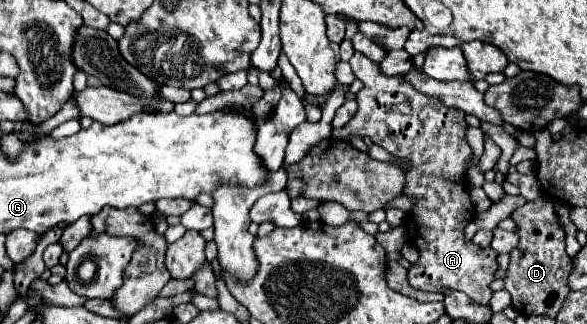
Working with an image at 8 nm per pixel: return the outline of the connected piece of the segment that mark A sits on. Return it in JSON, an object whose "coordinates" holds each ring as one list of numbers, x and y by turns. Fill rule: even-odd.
{"coordinates":[[354,53,350,59,350,65,354,69,354,75,364,83,364,89,356,95,356,101,358,101,356,115,350,119,350,123,346,127,334,129,332,137,336,137,336,139,348,139,350,135,370,137,372,143,384,147,390,155,396,157,394,165,404,169,406,187,404,187,402,195,414,199,414,207,410,211,412,219,406,219,406,237,408,237,408,243,412,243,420,253,420,259,416,261,416,265,412,265,408,269,408,283,414,289,422,289,422,291,436,291,436,293,462,291,474,303,490,305,490,299,492,299,490,283,494,281,494,275,498,271,498,261,496,261,498,253,494,253,492,249,482,249,478,245,474,247,470,241,464,239,464,229,476,215,472,201,470,201,470,193,468,193,468,189,464,189,464,185,466,185,464,169,466,169,466,161,472,157,472,149,466,141,468,125,464,121,464,113,460,109,450,109,450,107,442,105,438,99,432,99,432,97,426,97,426,95,414,91,414,87,410,83,406,83,402,77,382,75,378,69,378,63,370,61,362,53],[404,101,410,103,410,115,392,111,394,105,400,105]]}

